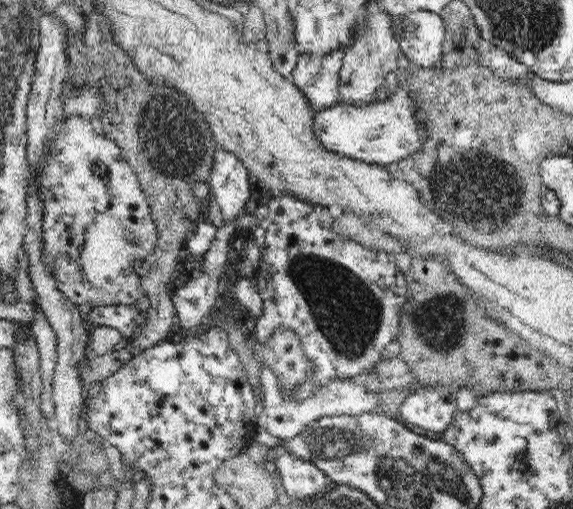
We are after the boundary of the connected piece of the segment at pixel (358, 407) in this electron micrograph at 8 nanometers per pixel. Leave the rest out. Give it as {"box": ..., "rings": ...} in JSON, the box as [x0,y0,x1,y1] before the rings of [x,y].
{"box":[255,369,378,442],"rings":[[[262,369],[261,380],[265,396],[264,408],[255,421],[271,436],[283,442],[293,440],[308,426],[325,417],[374,412],[378,402],[376,393],[367,391],[361,382],[356,383],[346,378],[331,379],[304,399],[291,402],[282,401],[279,396],[279,386],[272,379],[270,369]]]}

